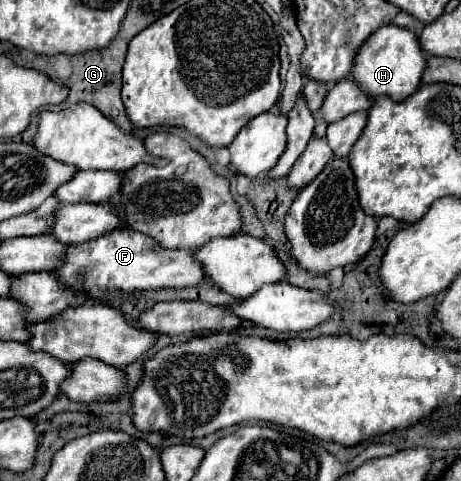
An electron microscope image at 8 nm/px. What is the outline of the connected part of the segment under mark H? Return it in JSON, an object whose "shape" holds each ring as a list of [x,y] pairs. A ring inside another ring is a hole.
{"shape":[[[387,24],[375,30],[375,34],[363,42],[359,54],[355,54],[355,70],[351,72],[351,80],[357,82],[369,98],[391,96],[391,100],[401,102],[421,86],[423,68],[425,56],[417,42],[417,36],[407,28]]]}

